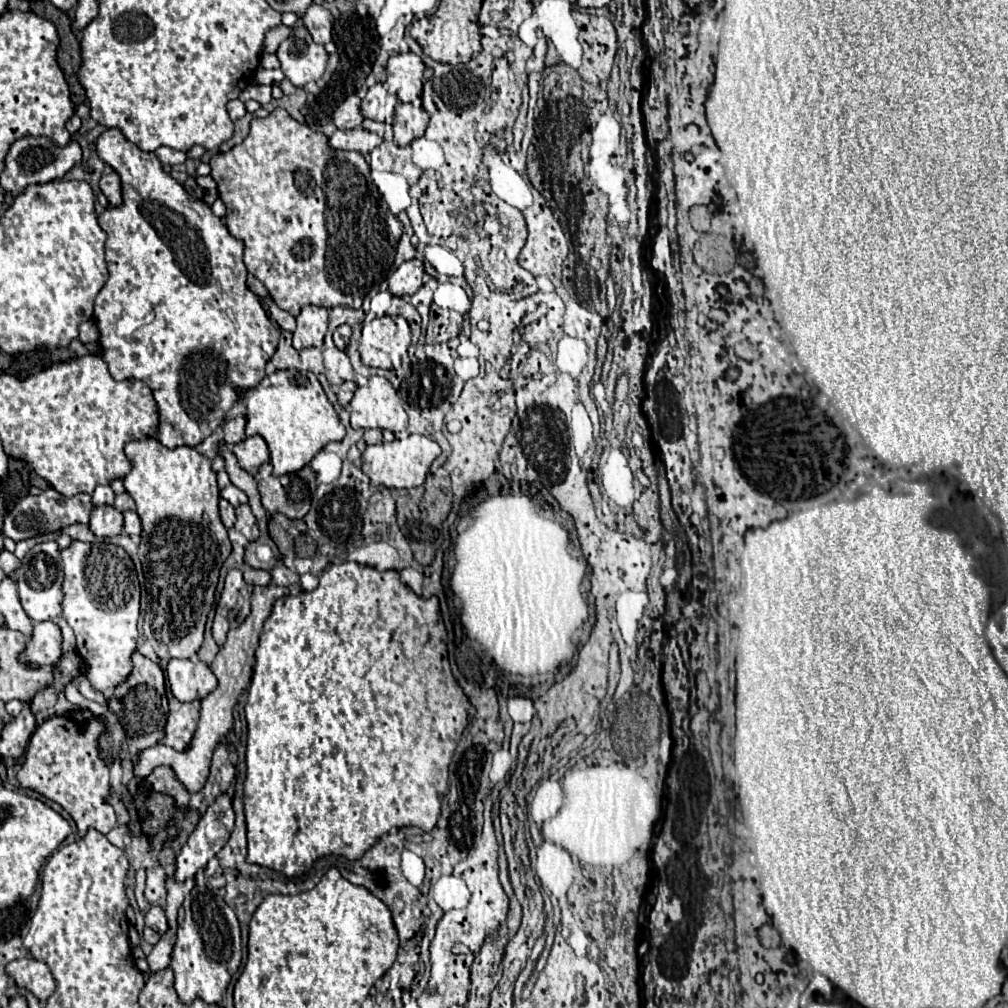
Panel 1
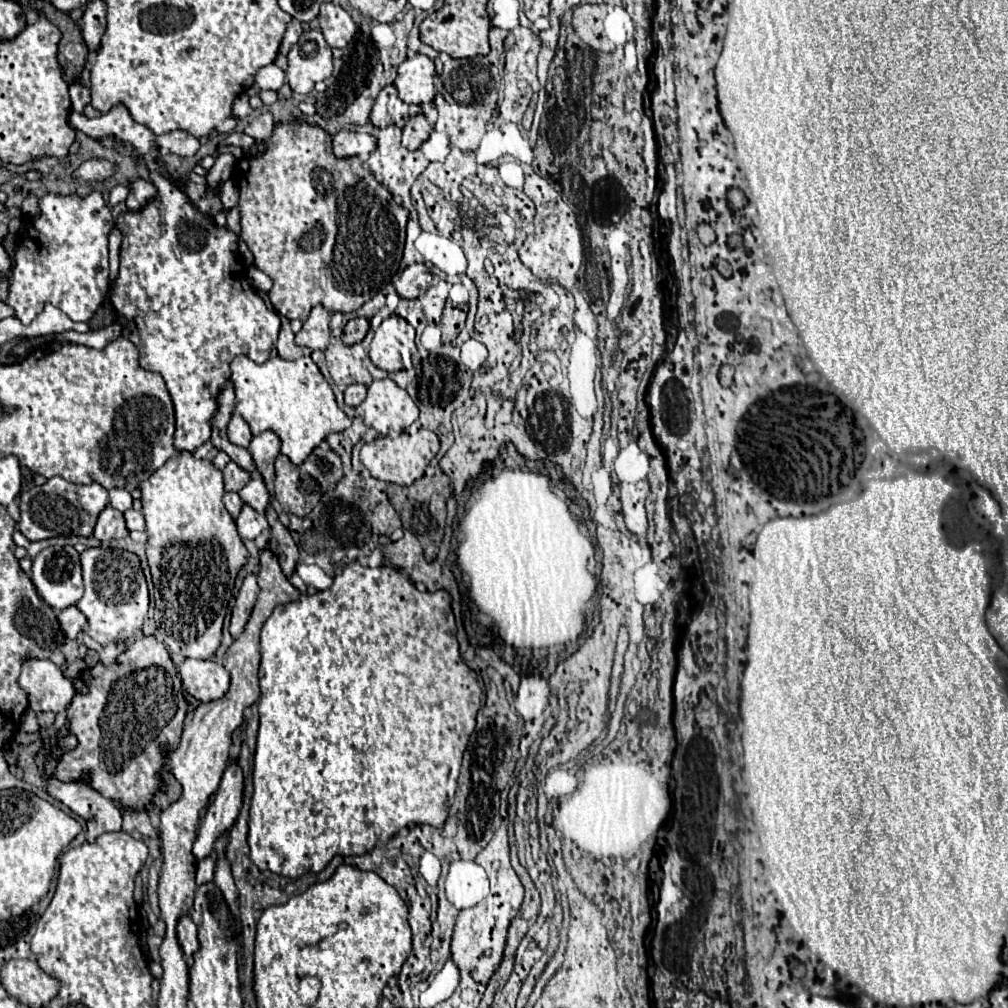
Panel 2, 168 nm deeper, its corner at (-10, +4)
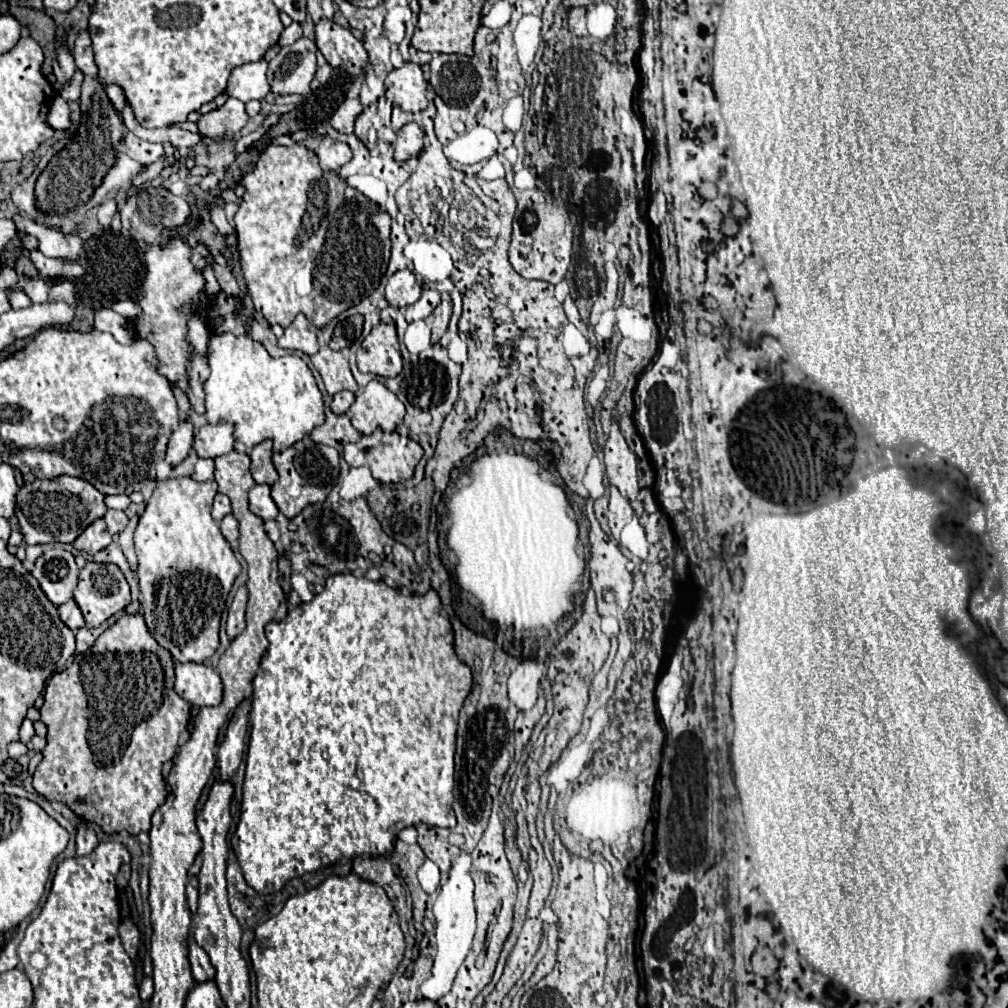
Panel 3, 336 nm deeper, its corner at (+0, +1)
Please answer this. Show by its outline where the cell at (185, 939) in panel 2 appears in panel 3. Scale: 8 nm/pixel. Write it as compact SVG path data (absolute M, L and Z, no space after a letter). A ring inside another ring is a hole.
M188 940L188 948L190 948L188 958L190 958L190 964L192 964L194 980L196 982L214 980L214 966L210 964L210 958L206 956L206 952L202 952L202 948L194 940Z

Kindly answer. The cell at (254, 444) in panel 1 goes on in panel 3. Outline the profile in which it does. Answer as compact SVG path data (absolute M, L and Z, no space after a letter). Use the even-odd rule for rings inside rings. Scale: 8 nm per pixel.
M264 440L258 446L254 446L250 452L250 458L252 458L250 472L256 484L272 486L278 480L278 472L272 464L272 440Z

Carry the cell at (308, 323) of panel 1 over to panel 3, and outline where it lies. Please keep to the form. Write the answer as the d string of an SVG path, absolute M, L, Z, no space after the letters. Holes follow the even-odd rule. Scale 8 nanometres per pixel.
M298 314L296 320L284 330L284 336L278 340L280 348L286 350L300 350L308 356L318 352L318 342L316 342L316 328L308 322L304 314Z

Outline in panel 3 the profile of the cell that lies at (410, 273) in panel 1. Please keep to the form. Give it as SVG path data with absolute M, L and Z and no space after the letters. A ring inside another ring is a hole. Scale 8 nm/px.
M410 270L396 272L385 287L385 298L394 308L406 308L414 304L422 294L422 286Z

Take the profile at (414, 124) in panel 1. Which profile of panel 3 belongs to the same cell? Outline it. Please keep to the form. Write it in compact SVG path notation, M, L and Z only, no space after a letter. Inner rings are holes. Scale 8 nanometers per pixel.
M406 124L398 132L398 140L394 143L394 158L396 160L408 160L420 154L424 144L424 132L418 124Z

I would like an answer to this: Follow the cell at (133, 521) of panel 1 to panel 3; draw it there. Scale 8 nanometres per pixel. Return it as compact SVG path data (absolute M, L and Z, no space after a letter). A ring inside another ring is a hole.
M108 510L104 514L104 522L106 522L110 534L118 534L118 532L122 532L126 528L128 516L124 512L120 512L120 510Z

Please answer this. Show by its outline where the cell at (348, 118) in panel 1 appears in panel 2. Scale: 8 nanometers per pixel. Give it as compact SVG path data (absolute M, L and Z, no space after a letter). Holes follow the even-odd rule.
M360 95L354 103L350 103L350 105L346 107L346 111L344 111L346 123L350 123L350 125L366 125L372 105L374 105L374 99Z

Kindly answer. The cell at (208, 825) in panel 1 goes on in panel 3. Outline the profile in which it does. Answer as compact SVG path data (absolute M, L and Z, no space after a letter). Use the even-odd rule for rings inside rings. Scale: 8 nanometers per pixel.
M242 700L242 704L234 710L234 716L228 722L226 738L218 746L218 764L220 764L220 778L226 780L234 776L238 770L242 756L244 756L244 738L248 732L248 716L250 716L250 700Z

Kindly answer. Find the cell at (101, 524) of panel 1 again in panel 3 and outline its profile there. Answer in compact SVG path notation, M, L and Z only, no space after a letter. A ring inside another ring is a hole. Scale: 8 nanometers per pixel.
M100 518L96 522L92 522L74 542L72 546L80 552L86 552L86 554L96 554L100 552L102 548L106 548L114 538L108 534L106 530L106 522Z

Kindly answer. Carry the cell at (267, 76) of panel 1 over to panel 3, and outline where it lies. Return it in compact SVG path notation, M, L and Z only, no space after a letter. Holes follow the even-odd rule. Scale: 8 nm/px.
M258 60L234 68L234 72L228 78L226 94L240 102L262 100L270 92L270 86L266 82L266 68L268 68L266 60Z

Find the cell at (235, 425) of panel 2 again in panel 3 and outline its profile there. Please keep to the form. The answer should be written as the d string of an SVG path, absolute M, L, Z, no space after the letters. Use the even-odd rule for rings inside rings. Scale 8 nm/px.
M206 424L194 432L194 452L198 458L218 458L234 448L232 424Z

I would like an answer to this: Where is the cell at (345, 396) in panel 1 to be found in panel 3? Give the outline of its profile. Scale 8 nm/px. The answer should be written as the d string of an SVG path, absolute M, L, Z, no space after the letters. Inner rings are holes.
M342 390L342 392L338 392L338 394L334 396L330 408L332 408L334 414L346 414L352 402L354 402L354 394L348 392L348 390Z

